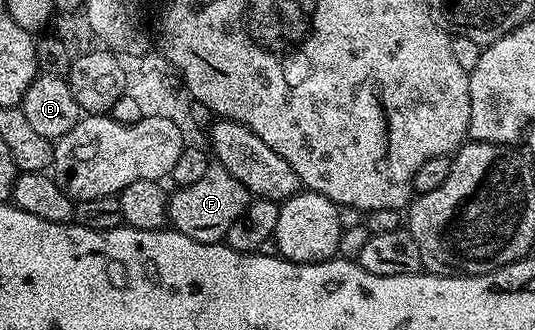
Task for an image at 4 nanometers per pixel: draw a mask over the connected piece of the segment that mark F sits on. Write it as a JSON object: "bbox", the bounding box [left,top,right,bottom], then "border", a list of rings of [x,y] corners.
{"bbox":[168,163,252,245],"border":[[[217,163],[210,164],[208,172],[197,183],[183,185],[173,191],[175,193],[171,192],[168,197],[169,224],[188,235],[188,239],[209,245],[217,245],[225,238],[228,227],[236,223],[252,200],[252,194],[242,186],[240,179],[228,175],[228,171]]]}

